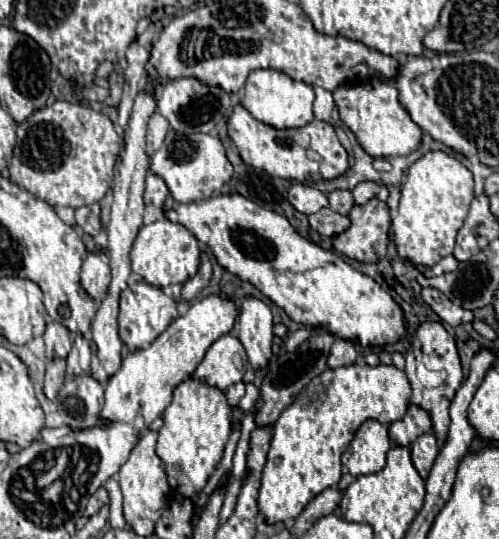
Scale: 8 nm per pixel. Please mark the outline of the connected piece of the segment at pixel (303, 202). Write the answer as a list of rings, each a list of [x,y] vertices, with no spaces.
[[[302,183],[290,185],[288,201],[296,211],[300,211],[304,215],[316,213],[322,207],[328,207],[328,199],[326,199],[326,195],[322,191],[314,189],[314,187],[308,187],[308,185],[302,185]]]

